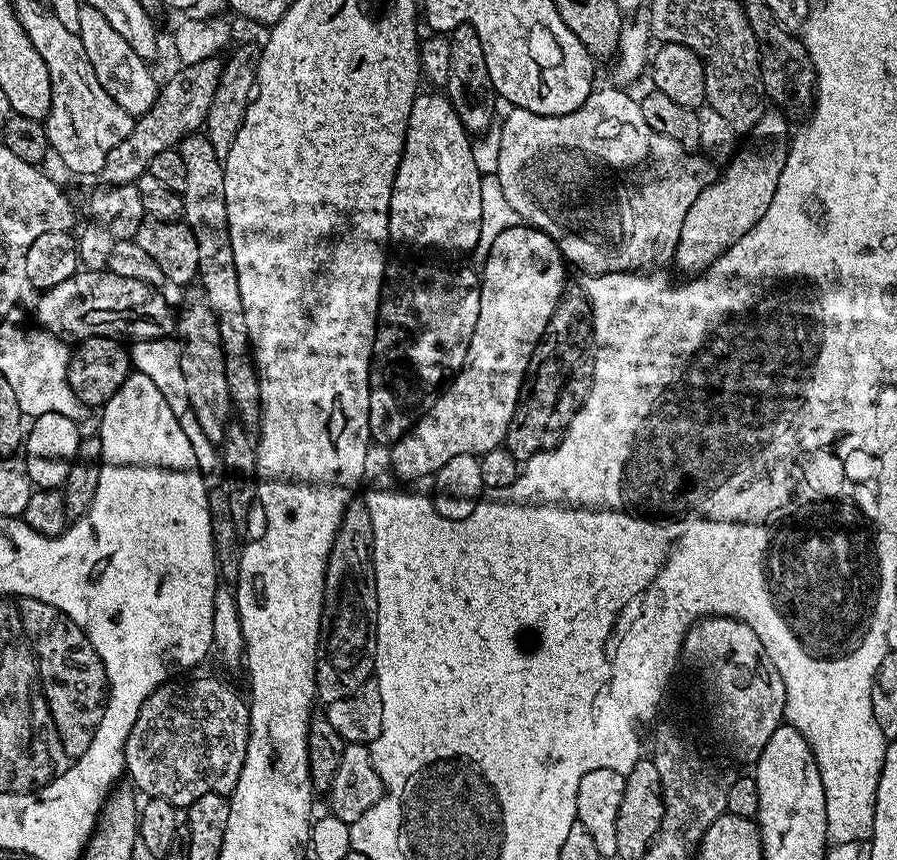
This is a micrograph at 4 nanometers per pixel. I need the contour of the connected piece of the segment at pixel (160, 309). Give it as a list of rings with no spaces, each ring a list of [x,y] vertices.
[[[80,270],[66,278],[66,282],[58,282],[58,286],[39,293],[36,320],[40,324],[37,325],[65,342],[79,342],[91,336],[123,338],[128,342],[171,337],[176,326],[176,312],[152,292],[155,292],[153,285],[134,278],[122,278],[107,270]]]

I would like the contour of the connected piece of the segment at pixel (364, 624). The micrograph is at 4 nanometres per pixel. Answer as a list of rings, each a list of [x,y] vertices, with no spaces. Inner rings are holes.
[[[367,503],[349,504],[324,571],[324,613],[316,662],[316,694],[325,705],[355,695],[373,675],[378,594],[372,565],[372,527]]]

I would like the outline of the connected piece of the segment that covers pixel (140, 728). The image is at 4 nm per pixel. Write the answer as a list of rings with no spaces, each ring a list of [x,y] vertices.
[[[192,680],[189,684],[165,682],[154,689],[146,698],[138,718],[124,743],[124,766],[127,779],[133,789],[139,790],[145,797],[168,800],[177,810],[186,810],[202,794],[216,792],[228,796],[242,774],[246,762],[246,746],[250,714],[245,697],[240,697],[228,684],[220,680]]]

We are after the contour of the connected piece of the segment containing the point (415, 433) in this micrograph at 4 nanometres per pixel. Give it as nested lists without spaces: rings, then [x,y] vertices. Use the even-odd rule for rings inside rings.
[[[517,226],[515,228],[507,228],[502,230],[502,234],[498,234],[498,238],[494,238],[494,246],[490,246],[490,254],[486,258],[486,262],[482,266],[482,275],[480,276],[480,309],[478,310],[478,326],[474,326],[474,338],[470,338],[470,346],[468,353],[464,359],[464,364],[460,367],[459,372],[452,377],[450,383],[431,401],[430,407],[421,415],[420,419],[412,425],[409,432],[391,445],[392,452],[392,468],[404,480],[418,480],[422,476],[428,478],[435,477],[436,472],[442,466],[446,466],[446,462],[450,462],[450,458],[458,458],[458,454],[472,454],[479,458],[485,452],[501,447],[505,443],[508,435],[508,427],[514,418],[514,410],[516,403],[520,397],[520,387],[524,384],[524,376],[528,372],[528,363],[534,354],[534,350],[538,346],[538,342],[544,337],[546,326],[550,322],[550,318],[554,314],[554,310],[558,306],[560,297],[565,295],[564,288],[564,268],[566,269],[566,261],[561,256],[558,246],[548,235],[541,232],[539,228],[531,226]]]

